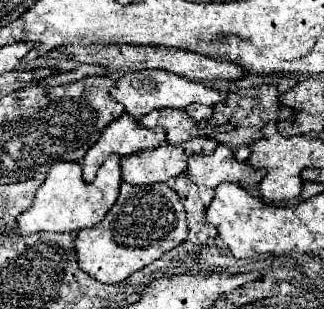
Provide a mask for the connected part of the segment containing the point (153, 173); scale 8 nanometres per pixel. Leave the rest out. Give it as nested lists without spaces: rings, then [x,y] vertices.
[[[191,138],[183,144],[161,144],[153,150],[143,150],[137,154],[129,154],[121,158],[123,180],[129,184],[155,184],[167,182],[173,176],[179,176],[187,170],[187,158],[191,154],[209,154],[207,144],[217,144],[211,138]]]

